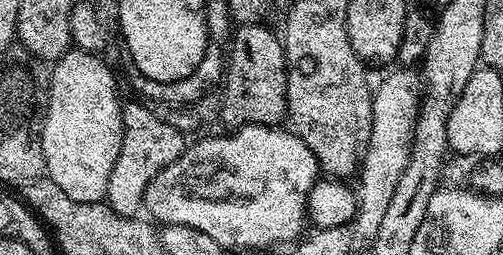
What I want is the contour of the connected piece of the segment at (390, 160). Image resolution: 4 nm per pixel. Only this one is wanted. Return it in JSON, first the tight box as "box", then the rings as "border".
{"box":[353,67,421,238],"border":[[[399,67],[396,73],[391,73],[379,89],[374,90],[372,99],[372,133],[369,135],[368,147],[364,151],[361,168],[358,170],[359,185],[357,184],[357,196],[359,198],[359,209],[355,212],[353,222],[354,228],[367,236],[374,238],[375,232],[381,227],[381,219],[385,216],[385,210],[389,207],[389,199],[393,199],[393,191],[397,191],[397,179],[401,179],[401,171],[411,158],[411,145],[415,142],[415,124],[419,118],[419,106],[421,104],[421,77],[414,68]]]}

